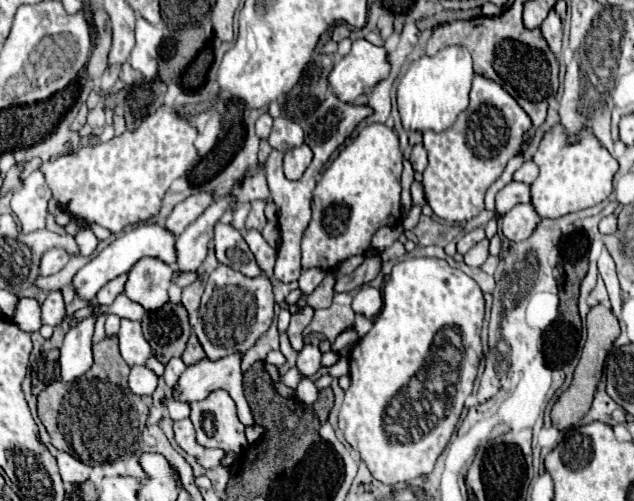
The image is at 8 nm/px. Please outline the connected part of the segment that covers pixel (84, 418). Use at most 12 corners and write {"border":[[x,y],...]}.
{"border":[[118,338],[38,394],[52,444],[84,464],[134,450],[152,396],[128,388]]}

